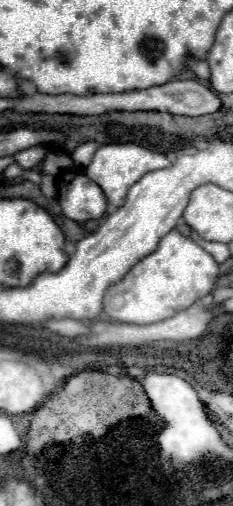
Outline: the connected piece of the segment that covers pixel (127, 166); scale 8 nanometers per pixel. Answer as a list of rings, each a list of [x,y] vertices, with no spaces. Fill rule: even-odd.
[[[110,143],[105,144],[94,153],[94,159],[92,163],[88,165],[86,169],[86,175],[96,181],[102,189],[104,189],[104,195],[108,197],[108,203],[114,205],[114,207],[120,207],[126,199],[126,193],[128,189],[148,171],[154,171],[154,169],[164,169],[168,165],[173,163],[173,151],[169,154],[156,153],[156,151],[150,151],[142,145],[136,145],[134,143]]]

